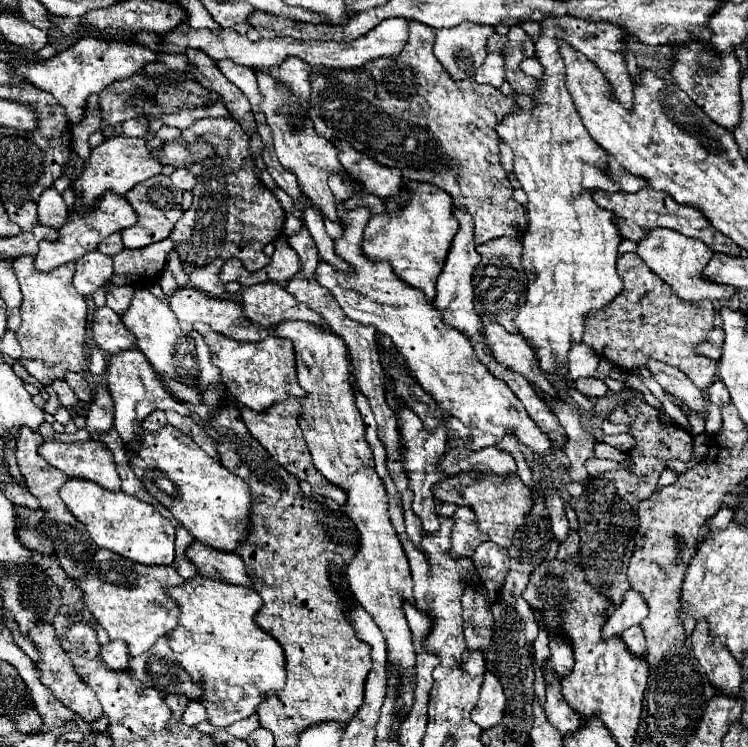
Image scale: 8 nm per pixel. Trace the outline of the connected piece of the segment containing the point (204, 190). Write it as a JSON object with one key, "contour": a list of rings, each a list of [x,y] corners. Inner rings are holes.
{"contour":[[[203,118],[185,132],[193,132],[193,142],[201,138],[213,144],[213,158],[189,166],[197,178],[197,186],[193,188],[195,198],[191,208],[177,220],[171,240],[179,252],[191,284],[209,296],[221,296],[225,286],[219,280],[219,272],[227,260],[239,258],[249,272],[257,272],[271,262],[263,254],[263,248],[283,234],[285,210],[281,208],[275,194],[267,190],[267,186],[253,172],[255,164],[249,154],[249,136],[235,120]],[[253,206],[261,206],[261,224]]]}

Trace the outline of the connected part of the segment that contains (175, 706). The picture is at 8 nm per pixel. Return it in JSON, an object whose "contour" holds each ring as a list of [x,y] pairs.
{"contour":[[[175,694],[167,696],[167,706],[171,708],[171,724],[177,724],[179,716],[183,716],[187,704],[189,704],[187,696],[175,696]]]}

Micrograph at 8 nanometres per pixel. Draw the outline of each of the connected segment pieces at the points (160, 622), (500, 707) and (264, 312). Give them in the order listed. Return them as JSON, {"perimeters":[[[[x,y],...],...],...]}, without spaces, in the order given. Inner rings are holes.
{"perimeters":[[[[101,548],[95,552],[93,566],[89,568],[87,576],[75,580],[77,588],[83,592],[85,608],[93,614],[97,624],[105,628],[111,640],[119,638],[127,644],[129,656],[147,652],[157,638],[173,632],[177,626],[179,608],[165,594],[165,588],[179,586],[183,582],[185,580],[173,566],[145,566]]],[[[485,672],[481,696],[479,696],[477,706],[471,712],[471,720],[475,724],[479,724],[483,730],[491,728],[491,726],[501,722],[503,712],[505,712],[505,704],[507,704],[507,700],[505,700],[505,694],[503,694],[503,686],[495,678],[495,674]]],[[[269,282],[243,288],[243,312],[251,322],[263,328],[273,328],[283,320],[309,320],[327,326],[317,312],[297,302],[283,286]]]]}

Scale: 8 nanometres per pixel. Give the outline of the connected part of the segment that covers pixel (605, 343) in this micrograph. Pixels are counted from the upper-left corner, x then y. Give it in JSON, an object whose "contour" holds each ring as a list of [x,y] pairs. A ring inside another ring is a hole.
{"contour":[[[635,252],[619,256],[617,272],[623,280],[623,290],[607,304],[607,308],[603,308],[603,312],[595,312],[595,316],[587,320],[583,342],[587,342],[601,358],[611,358],[615,366],[625,372],[639,370],[649,358],[657,358],[681,368],[697,388],[705,390],[717,374],[717,362],[697,356],[693,346],[703,342],[713,328],[715,312],[711,300],[699,300],[695,304],[679,300],[679,296],[675,296],[675,292],[653,274]]]}

